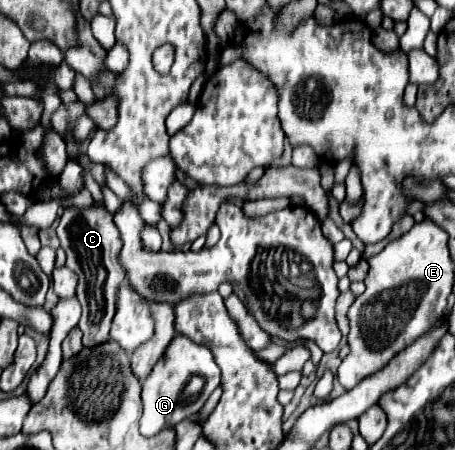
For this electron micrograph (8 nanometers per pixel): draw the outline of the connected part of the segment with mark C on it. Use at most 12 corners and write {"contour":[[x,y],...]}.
{"contour":[[104,207],[66,209],[58,237],[78,275],[84,347],[110,339],[124,267]]}

